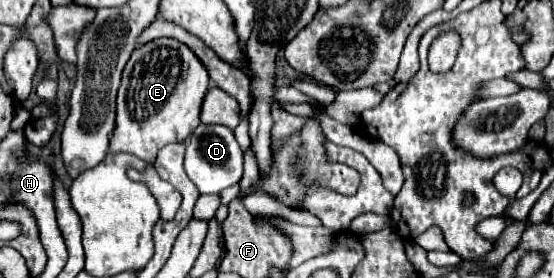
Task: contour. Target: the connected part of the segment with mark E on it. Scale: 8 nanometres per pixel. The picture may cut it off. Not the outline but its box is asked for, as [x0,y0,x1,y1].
[109,38,209,220]

